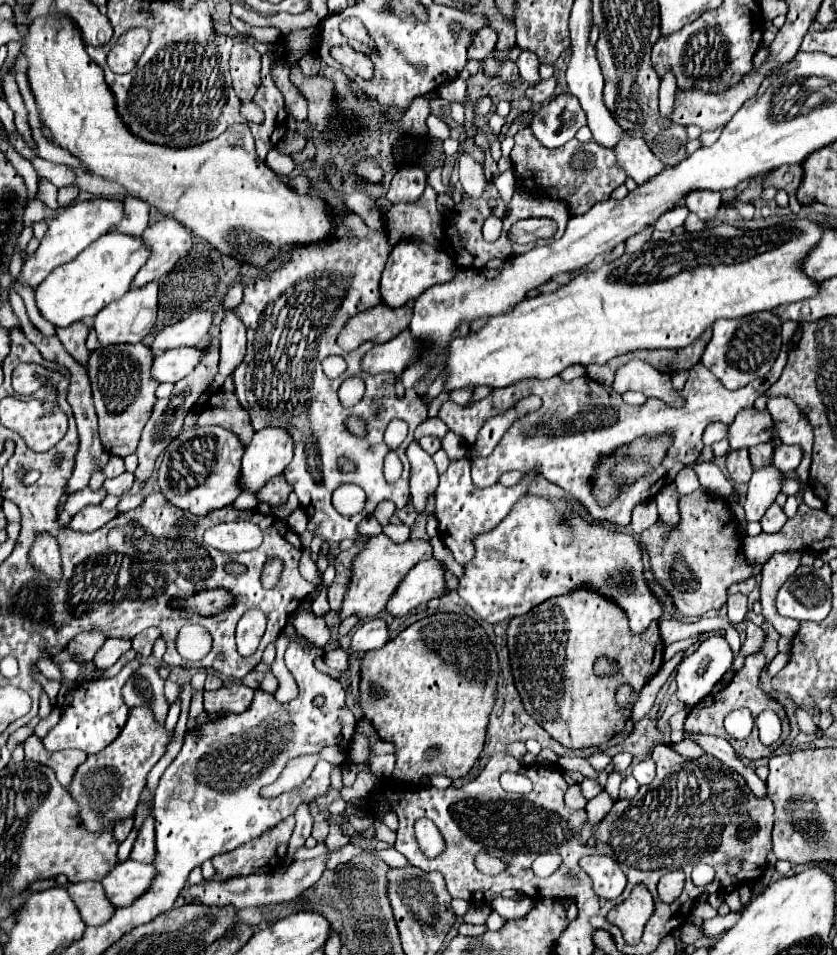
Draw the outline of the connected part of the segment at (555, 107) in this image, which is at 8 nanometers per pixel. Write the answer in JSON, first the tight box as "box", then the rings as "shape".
{"box":[531,93,587,147],"shape":[[[561,93],[549,103],[543,103],[531,117],[533,135],[545,147],[559,147],[575,137],[579,127],[587,125],[587,115],[579,107],[579,99],[571,93]]]}

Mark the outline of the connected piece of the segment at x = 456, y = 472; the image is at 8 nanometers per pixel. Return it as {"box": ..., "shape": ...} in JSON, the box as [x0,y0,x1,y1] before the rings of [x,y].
{"box":[435,459,535,563],"shape":[[[469,459],[451,461],[449,469],[439,475],[439,485],[435,489],[435,519],[439,523],[439,537],[451,549],[457,563],[469,563],[475,557],[475,535],[483,535],[499,525],[511,513],[511,507],[529,493],[529,485],[535,479],[535,471],[523,473],[523,479],[513,487],[503,487],[495,483],[495,487],[479,489],[471,479],[471,463]]]}

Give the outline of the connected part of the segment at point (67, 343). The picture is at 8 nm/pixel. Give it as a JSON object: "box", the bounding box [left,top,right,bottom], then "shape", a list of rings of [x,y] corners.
{"box":[57,323,89,365],"shape":[[[71,323],[71,327],[57,327],[57,337],[63,343],[65,351],[81,365],[87,365],[89,359],[89,351],[85,347],[85,339],[87,339],[87,325],[85,323]]]}

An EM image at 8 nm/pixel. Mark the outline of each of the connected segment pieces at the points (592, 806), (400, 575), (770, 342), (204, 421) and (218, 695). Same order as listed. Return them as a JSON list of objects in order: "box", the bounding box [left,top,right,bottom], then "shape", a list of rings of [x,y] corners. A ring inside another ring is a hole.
[{"box":[581,791,615,843],"shape":[[[605,791],[605,793],[601,793],[601,795],[597,795],[593,801],[589,801],[587,803],[587,815],[589,815],[589,821],[587,821],[587,827],[585,827],[585,831],[583,831],[583,835],[581,835],[581,839],[583,839],[583,843],[591,837],[591,827],[613,807],[613,803],[615,803],[615,799]]]},{"box":[341,535,433,621],"shape":[[[375,535],[371,539],[367,539],[365,547],[359,551],[357,559],[353,561],[353,569],[351,569],[351,583],[347,587],[343,605],[341,605],[341,619],[349,617],[349,615],[357,615],[361,621],[375,617],[379,611],[385,609],[387,599],[391,599],[391,595],[395,593],[395,587],[399,587],[399,583],[405,579],[407,571],[423,561],[423,559],[431,559],[433,557],[433,549],[431,543],[425,539],[409,539],[401,545],[391,543],[391,539],[387,539],[385,535]]]},{"box":[701,313,781,389],"shape":[[[753,313],[741,319],[719,319],[713,325],[713,337],[701,357],[701,363],[727,387],[739,389],[771,369],[781,349],[781,319],[771,313]]]},{"box":[197,391,255,445],"shape":[[[219,391],[211,397],[209,405],[201,411],[197,425],[199,427],[201,425],[221,425],[233,431],[235,435],[239,435],[243,445],[247,445],[255,433],[251,427],[251,417],[247,415],[247,409],[241,407],[235,393],[227,393],[227,391]]]},{"box":[205,683,253,713],"shape":[[[235,683],[231,687],[221,687],[217,691],[205,691],[205,711],[217,713],[217,711],[231,711],[241,713],[249,707],[253,699],[253,689],[241,683]]]}]

